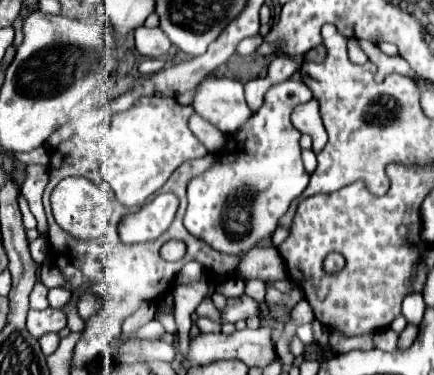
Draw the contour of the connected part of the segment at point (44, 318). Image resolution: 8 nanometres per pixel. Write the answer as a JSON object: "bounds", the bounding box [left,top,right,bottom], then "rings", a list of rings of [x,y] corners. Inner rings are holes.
{"bounds":[27,308,67,338],"rings":[[[47,308],[47,310],[29,310],[27,314],[27,330],[31,336],[39,338],[47,332],[59,332],[67,326],[67,318],[61,310]]]}

